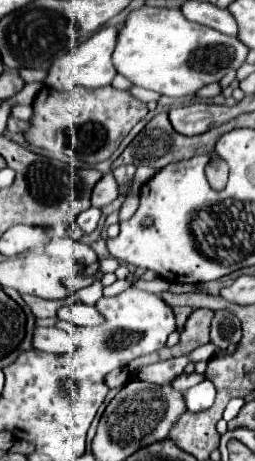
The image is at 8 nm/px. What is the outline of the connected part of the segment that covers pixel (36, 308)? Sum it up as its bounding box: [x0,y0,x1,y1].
[22,295,76,317]

